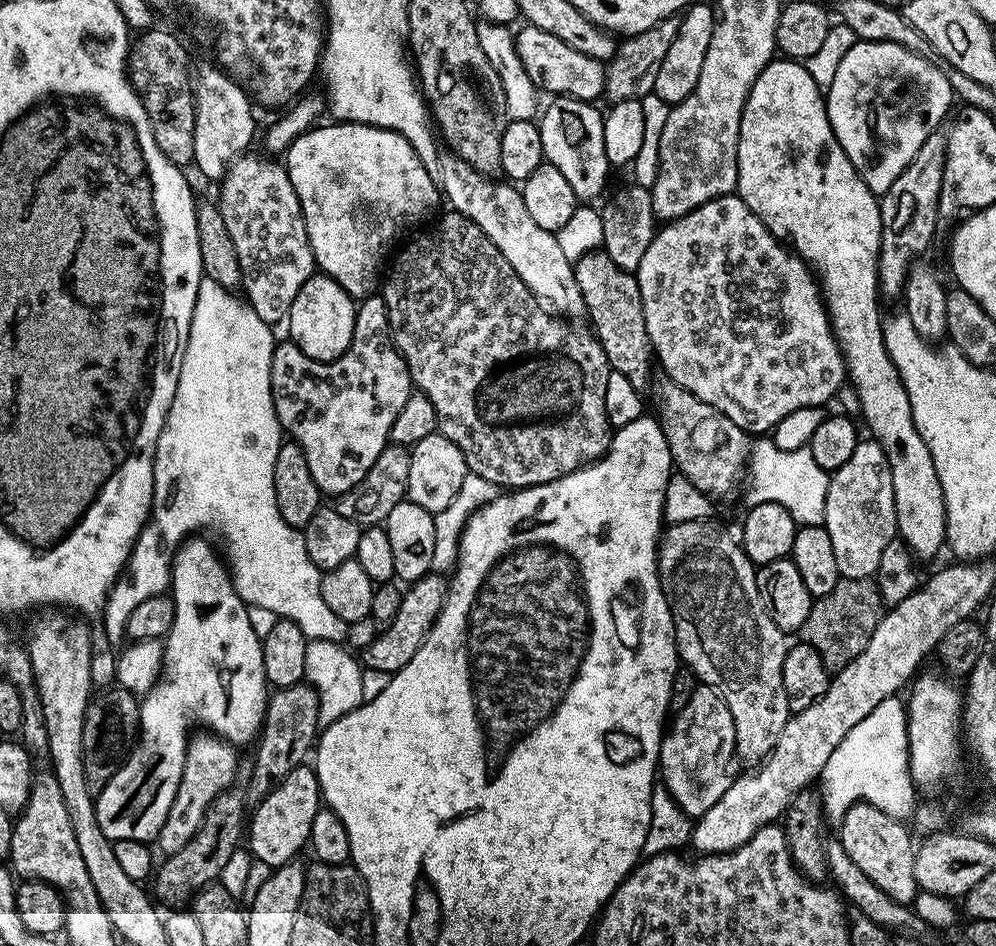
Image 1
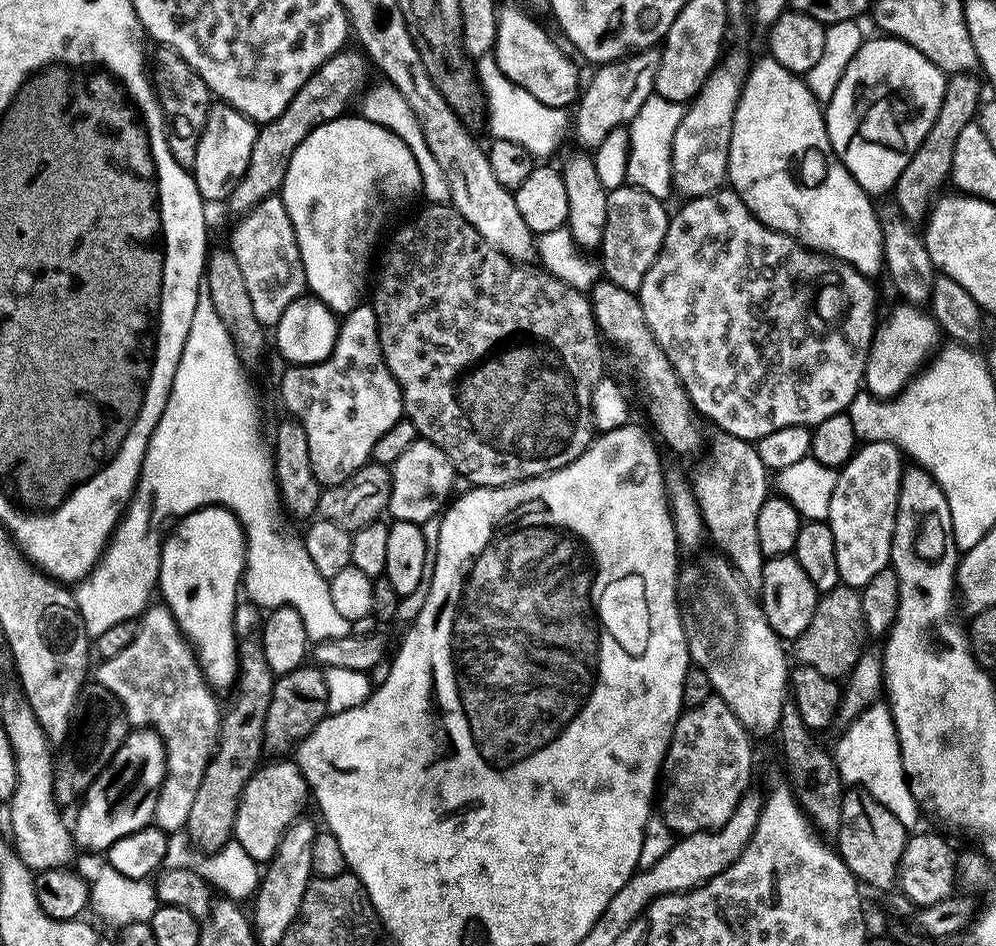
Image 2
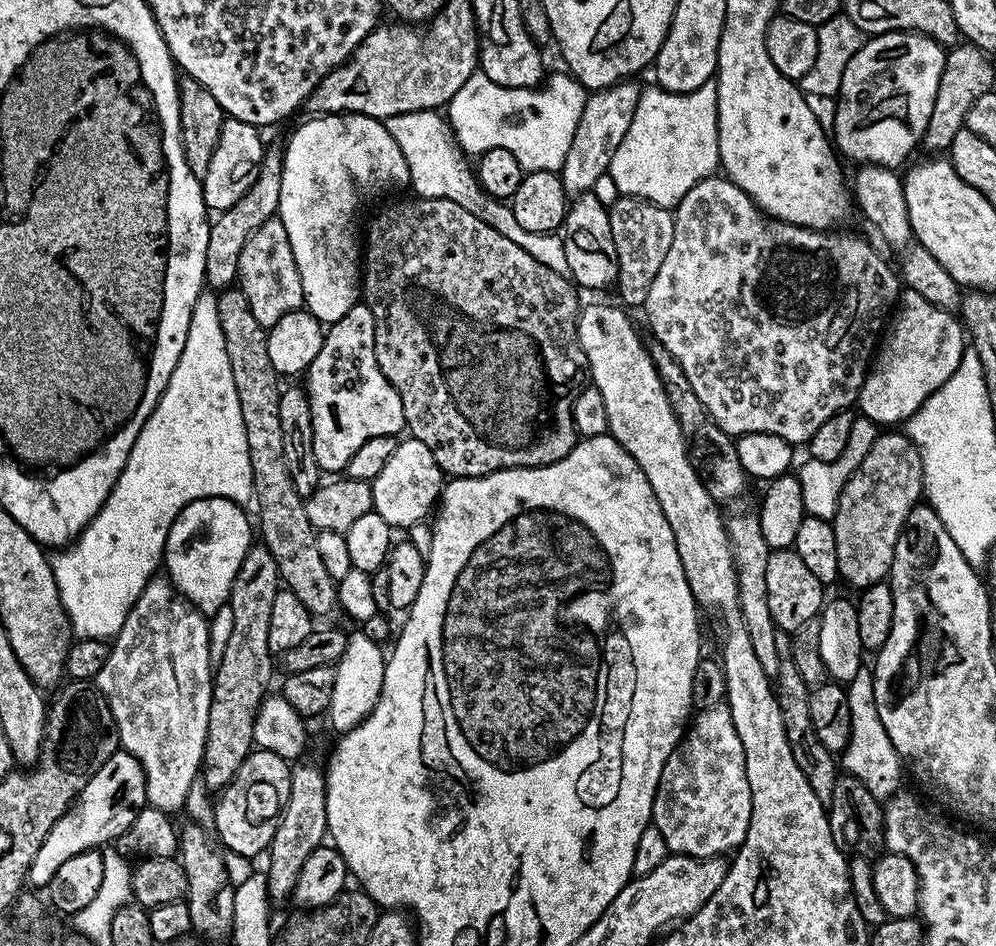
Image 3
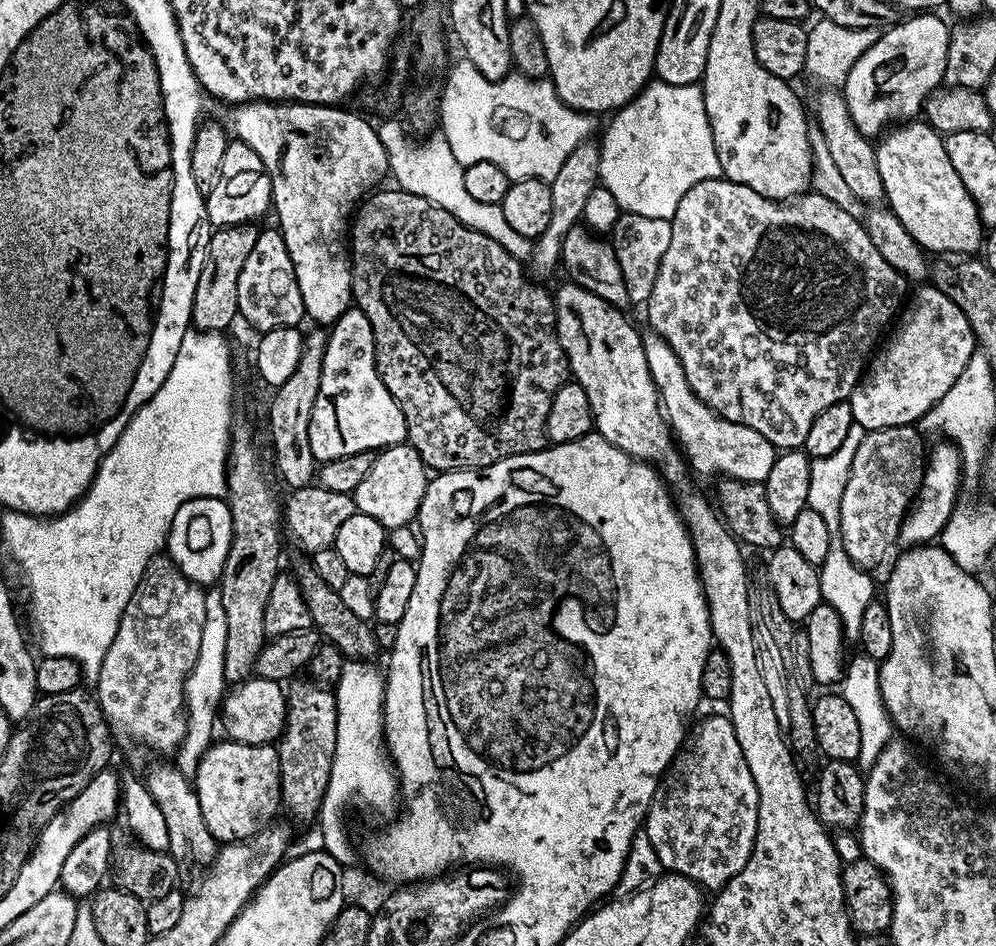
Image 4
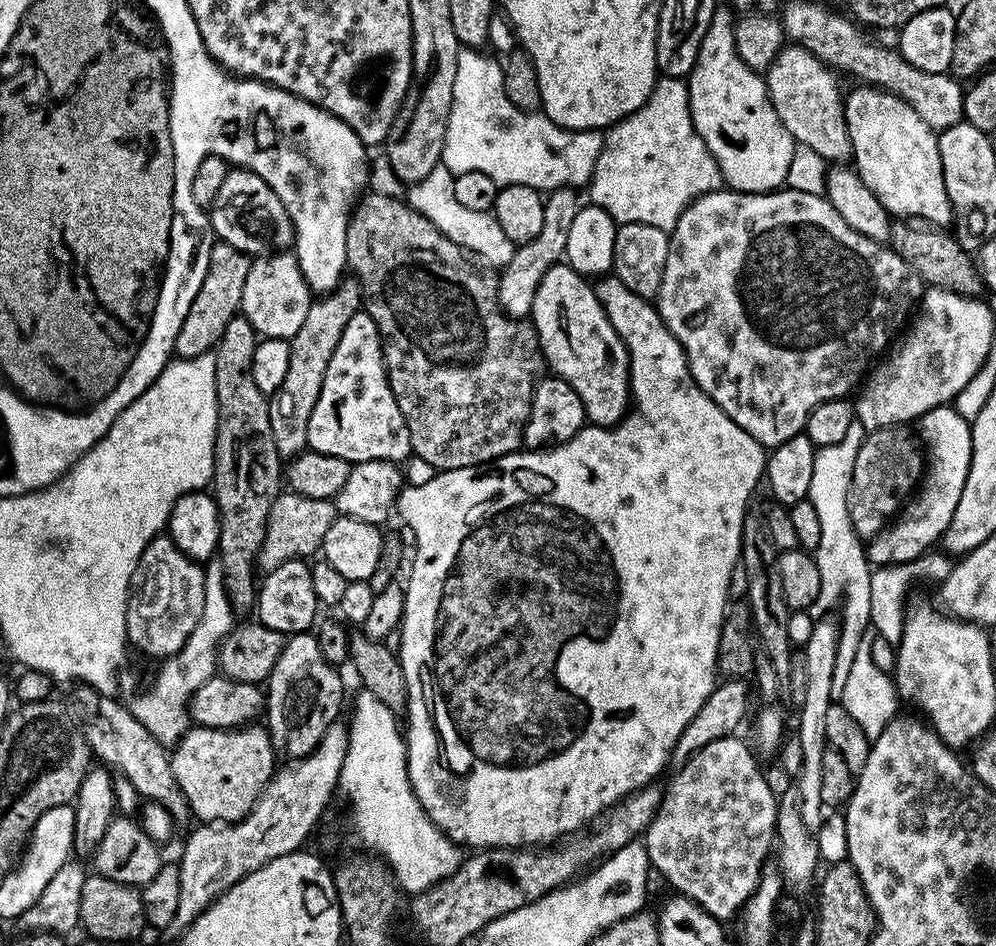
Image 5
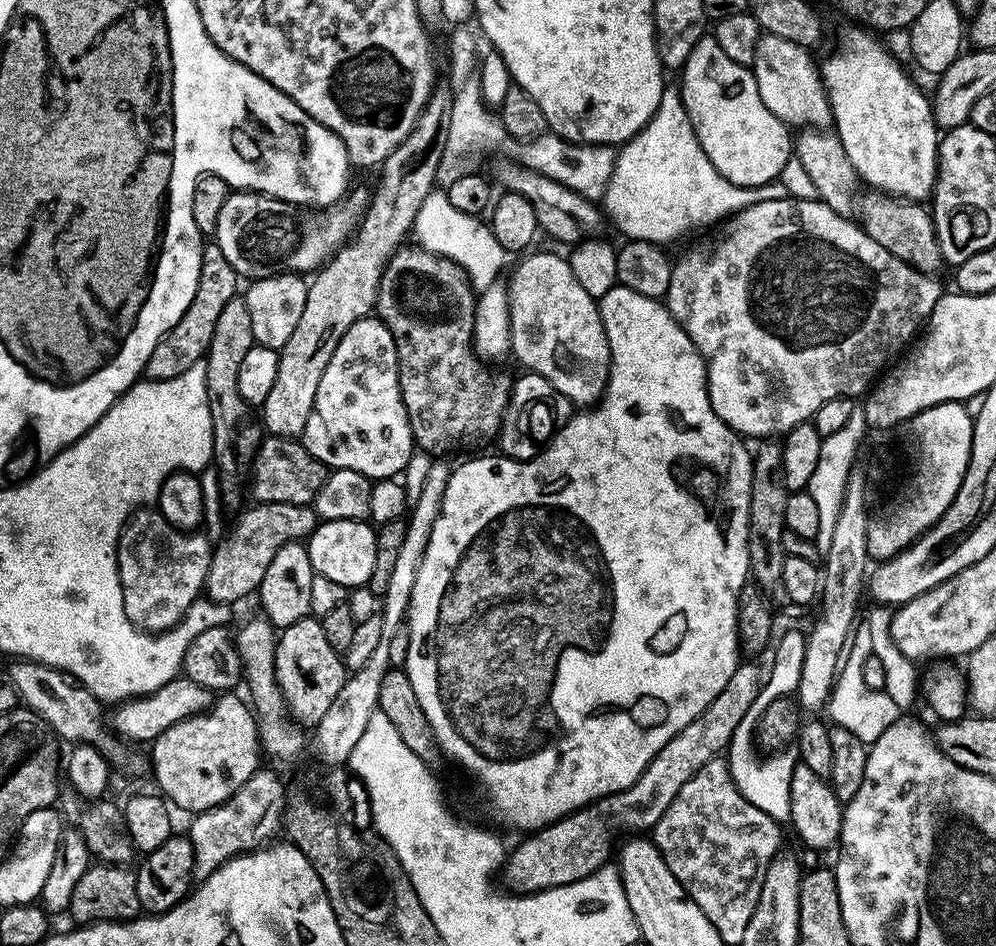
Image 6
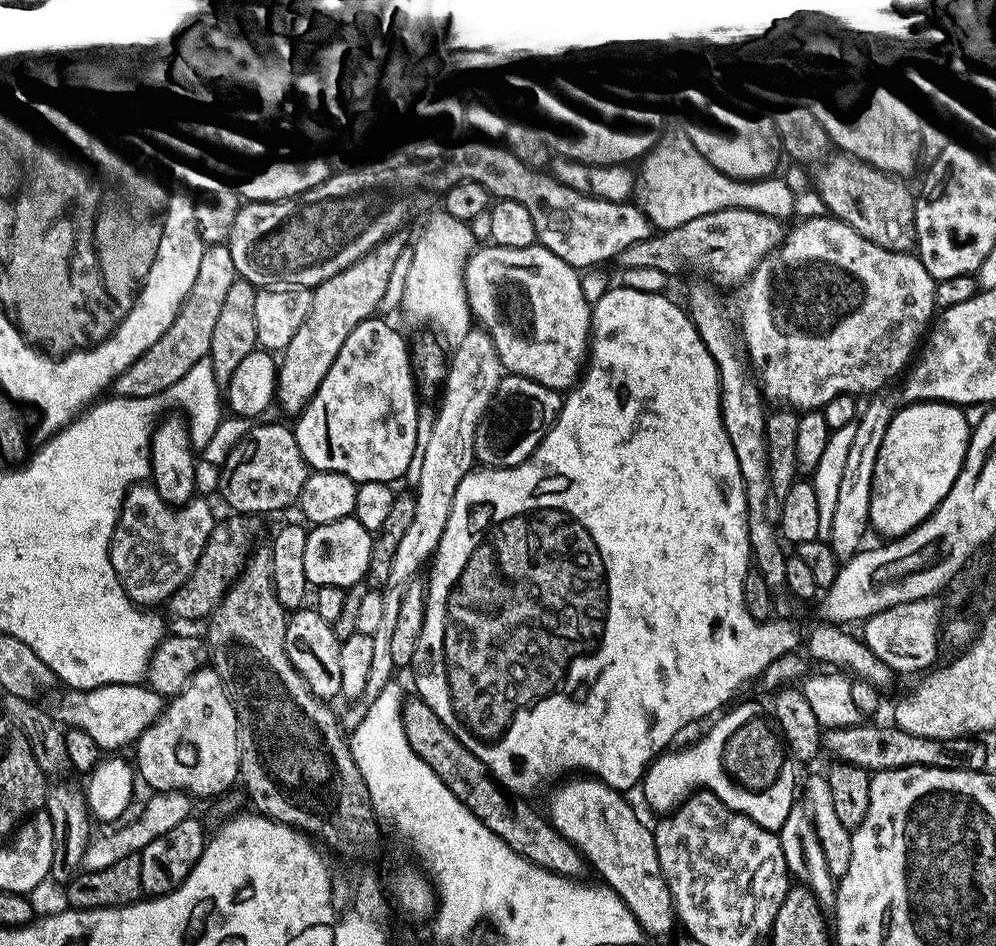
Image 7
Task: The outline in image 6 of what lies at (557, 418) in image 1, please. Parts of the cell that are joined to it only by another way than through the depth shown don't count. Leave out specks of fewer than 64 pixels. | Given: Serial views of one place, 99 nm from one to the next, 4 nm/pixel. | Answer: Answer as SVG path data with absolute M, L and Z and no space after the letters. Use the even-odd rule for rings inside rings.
M419 246L400 247L384 267L380 289L376 295L375 315L383 320L394 338L400 367L400 393L406 406L415 447L432 454L444 454L459 440L495 437L500 420L512 393L511 375L487 372L472 346L472 327L476 317L476 301L472 285L464 269L444 256L436 256Z

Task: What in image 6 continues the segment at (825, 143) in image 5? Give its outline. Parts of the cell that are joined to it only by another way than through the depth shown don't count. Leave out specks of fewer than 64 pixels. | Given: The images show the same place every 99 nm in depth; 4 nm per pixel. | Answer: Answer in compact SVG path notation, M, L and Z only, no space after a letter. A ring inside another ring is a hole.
M764 34L756 44L750 67L758 82L758 94L762 94L770 114L789 126L826 130L833 125L832 111L821 71L814 66L812 55L809 49L786 38Z

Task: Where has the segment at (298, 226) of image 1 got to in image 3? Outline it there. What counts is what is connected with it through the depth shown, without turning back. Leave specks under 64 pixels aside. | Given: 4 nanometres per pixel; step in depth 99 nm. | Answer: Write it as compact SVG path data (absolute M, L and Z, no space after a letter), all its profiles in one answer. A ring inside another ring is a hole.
M278 218L262 222L262 226L250 234L246 246L242 246L238 287L246 294L254 318L267 329L274 327L282 314L295 312L303 305L302 278L294 262L294 250L290 250L286 226Z

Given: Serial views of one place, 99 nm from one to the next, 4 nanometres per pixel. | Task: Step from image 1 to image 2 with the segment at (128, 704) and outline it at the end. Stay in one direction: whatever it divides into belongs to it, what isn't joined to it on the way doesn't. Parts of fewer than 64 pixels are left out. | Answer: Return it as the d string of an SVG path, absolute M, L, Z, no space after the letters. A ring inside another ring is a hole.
M86 682L80 691L80 703L76 706L76 713L72 715L72 731L70 745L65 747L64 753L59 753L55 761L56 777L54 778L54 794L56 803L61 806L75 805L88 791L94 778L114 758L114 754L128 737L130 725L128 716L124 712L122 702L106 686L95 682Z

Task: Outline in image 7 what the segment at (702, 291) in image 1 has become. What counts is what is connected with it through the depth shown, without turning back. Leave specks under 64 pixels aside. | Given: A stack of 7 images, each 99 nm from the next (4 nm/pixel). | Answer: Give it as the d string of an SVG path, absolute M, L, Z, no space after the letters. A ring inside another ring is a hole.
M831 214L823 215L812 216L809 220L794 225L793 228L789 227L780 245L761 260L760 265L753 270L751 276L743 284L739 285L737 291L740 292L736 296L736 312L740 315L738 336L742 341L743 351L754 369L760 391L763 392L765 401L772 406L783 406L793 410L820 410L823 409L826 402L830 402L830 398L838 398L838 394L850 394L860 398L863 397L863 392L868 392L867 394L879 393L883 389L880 387L891 376L898 375L897 377L899 377L909 367L910 361L913 359L922 337L929 331L934 320L934 313L937 311L936 285L938 281L932 277L930 270L926 270L926 266L922 266L919 255L912 252L886 250L882 246L862 238L862 234L858 234L846 222L836 219Z

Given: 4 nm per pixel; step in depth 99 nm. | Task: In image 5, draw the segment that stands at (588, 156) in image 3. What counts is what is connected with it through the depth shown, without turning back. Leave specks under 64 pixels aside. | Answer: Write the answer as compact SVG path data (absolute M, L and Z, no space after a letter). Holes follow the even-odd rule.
M553 188L547 193L542 214L542 231L538 238L519 245L515 249L513 258L502 268L498 279L500 281L500 307L513 318L524 318L532 311L534 294L546 274L556 264L565 259L567 238L574 216L578 214L582 200L576 197L577 189Z

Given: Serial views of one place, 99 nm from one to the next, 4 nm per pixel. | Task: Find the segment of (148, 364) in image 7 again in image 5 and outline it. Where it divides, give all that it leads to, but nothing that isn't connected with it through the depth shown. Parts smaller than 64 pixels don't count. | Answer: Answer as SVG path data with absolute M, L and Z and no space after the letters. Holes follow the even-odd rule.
M216 242L209 247L208 253L210 262L206 266L206 278L202 286L198 286L198 294L194 294L194 302L190 302L190 310L186 310L186 318L182 318L182 326L178 330L174 352L181 360L189 360L215 349L230 318L240 312L242 286L246 286L246 274L250 274L252 260L234 246Z

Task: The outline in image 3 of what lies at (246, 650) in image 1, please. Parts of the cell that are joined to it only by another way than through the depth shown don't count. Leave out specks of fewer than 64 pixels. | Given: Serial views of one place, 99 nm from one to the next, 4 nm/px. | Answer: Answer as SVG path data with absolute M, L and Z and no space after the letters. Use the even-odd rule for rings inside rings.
M202 496L190 502L172 522L163 567L173 588L200 612L213 614L228 603L232 583L254 543L254 524L239 508L235 499L227 496ZM118 750L96 771L94 778L86 782L86 786L68 812L62 814L58 822L54 822L50 834L46 834L42 846L38 846L34 862L28 867L27 883L46 886L50 878L54 878L58 866L66 862L66 858L74 858L83 852L116 842L128 831L147 804L146 778L138 758L134 758L134 754Z

